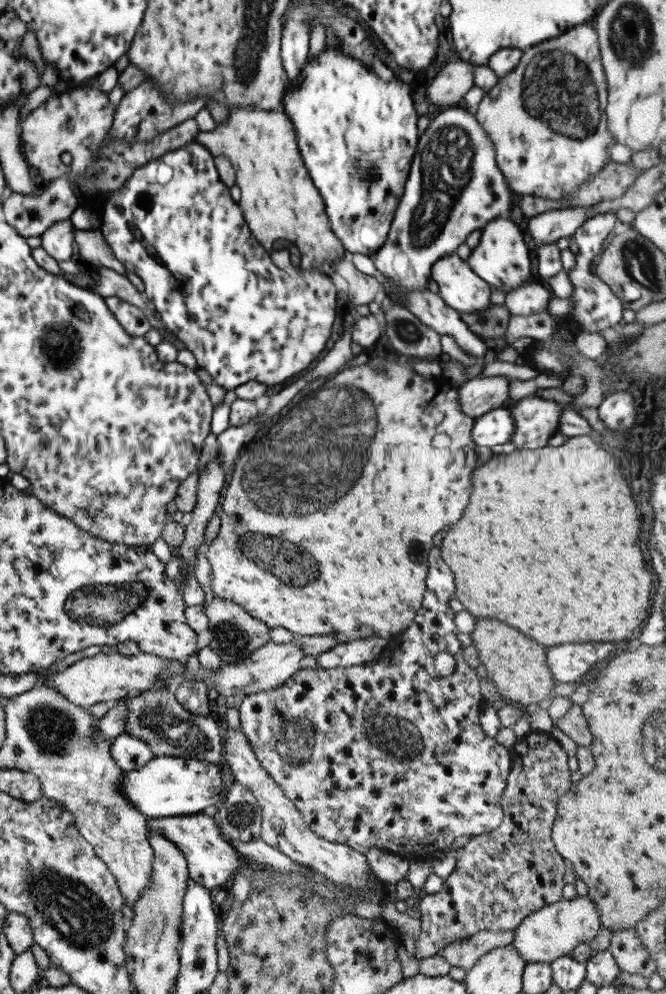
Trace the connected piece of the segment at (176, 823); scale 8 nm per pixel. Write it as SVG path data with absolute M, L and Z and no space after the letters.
M201 812L183 816L152 818L147 819L146 822L147 835L149 832L153 832L153 834L157 832L177 846L185 858L188 878L203 888L208 890L221 888L229 876L233 875L235 868L251 867L252 861L239 858L234 850L235 846L232 846L221 836L221 830L217 828L215 817Z

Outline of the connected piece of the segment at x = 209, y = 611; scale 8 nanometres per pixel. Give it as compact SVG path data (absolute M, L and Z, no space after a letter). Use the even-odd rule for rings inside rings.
M215 598L207 603L204 614L208 619L208 630L211 632L211 642L208 647L215 651L219 660L225 664L235 661L243 661L253 651L270 642L269 628L255 618L250 618L245 610L235 602Z

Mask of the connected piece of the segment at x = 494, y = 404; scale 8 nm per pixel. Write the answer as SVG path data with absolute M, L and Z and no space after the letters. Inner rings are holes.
M501 376L469 378L457 391L457 406L473 419L485 412L508 406L509 379Z

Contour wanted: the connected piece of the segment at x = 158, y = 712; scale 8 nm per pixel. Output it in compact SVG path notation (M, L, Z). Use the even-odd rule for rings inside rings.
M151 688L134 695L127 695L125 734L139 738L151 750L153 757L195 758L213 764L219 764L223 736L217 731L217 724L208 716L196 716L183 709L175 700L172 688Z

